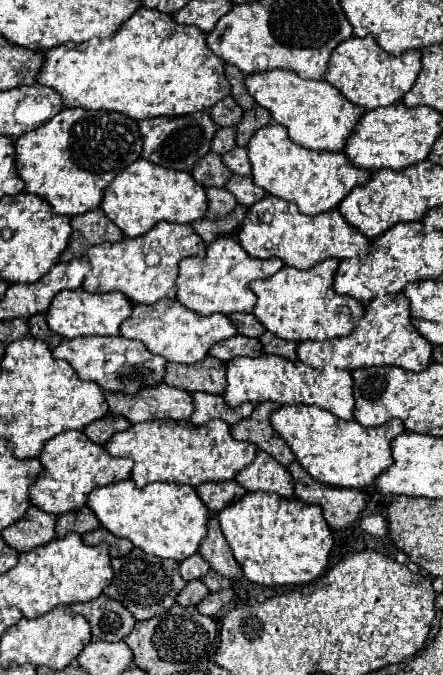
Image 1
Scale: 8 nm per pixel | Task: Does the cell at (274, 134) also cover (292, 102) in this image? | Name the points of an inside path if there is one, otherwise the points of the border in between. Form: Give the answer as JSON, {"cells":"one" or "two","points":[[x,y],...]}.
{"cells":"two","points":[[273,122],[283,125],[287,129],[288,137],[294,143],[297,143],[302,147],[307,147],[308,149],[315,149],[318,151],[343,151]]}

